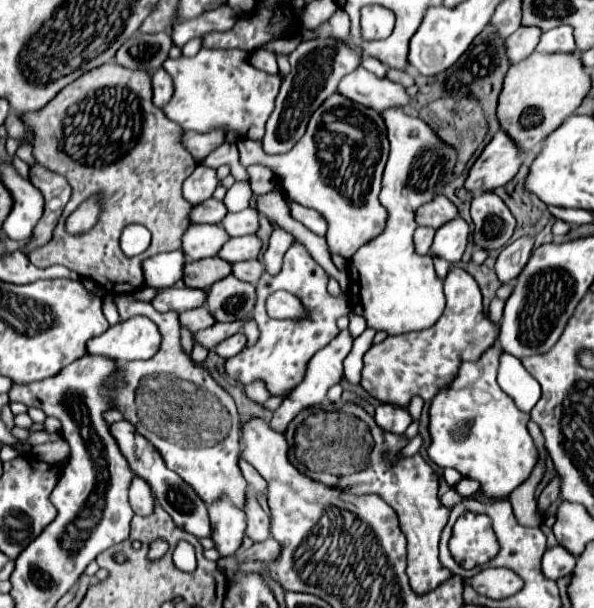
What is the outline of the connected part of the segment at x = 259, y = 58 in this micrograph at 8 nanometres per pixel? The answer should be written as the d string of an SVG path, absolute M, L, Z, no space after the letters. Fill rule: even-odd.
M256 49L250 57L250 63L256 67L256 69L262 69L266 73L278 73L278 65L276 65L276 55L270 53L270 51L264 51L264 49Z

